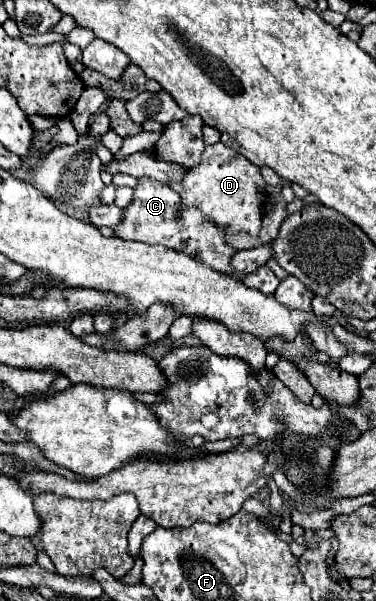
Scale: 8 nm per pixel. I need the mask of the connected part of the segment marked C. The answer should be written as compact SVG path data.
M139 178L137 186L133 188L133 200L125 208L123 220L117 226L113 226L113 232L123 240L163 244L167 248L173 248L175 252L193 256L201 264L211 266L223 274L231 274L231 258L237 254L237 250L227 244L223 228L203 218L199 208L183 206L181 196L175 190L171 190L171 186L159 184L153 178Z

